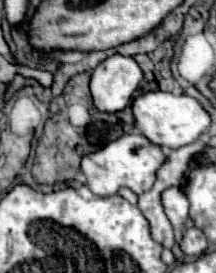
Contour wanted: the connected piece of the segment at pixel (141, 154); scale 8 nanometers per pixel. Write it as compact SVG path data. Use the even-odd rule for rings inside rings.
M125 134L105 144L101 150L81 158L81 172L85 174L85 180L95 196L117 194L117 190L123 186L131 188L135 194L143 194L153 186L155 172L163 164L163 160L165 156L161 148L151 144L143 134Z

